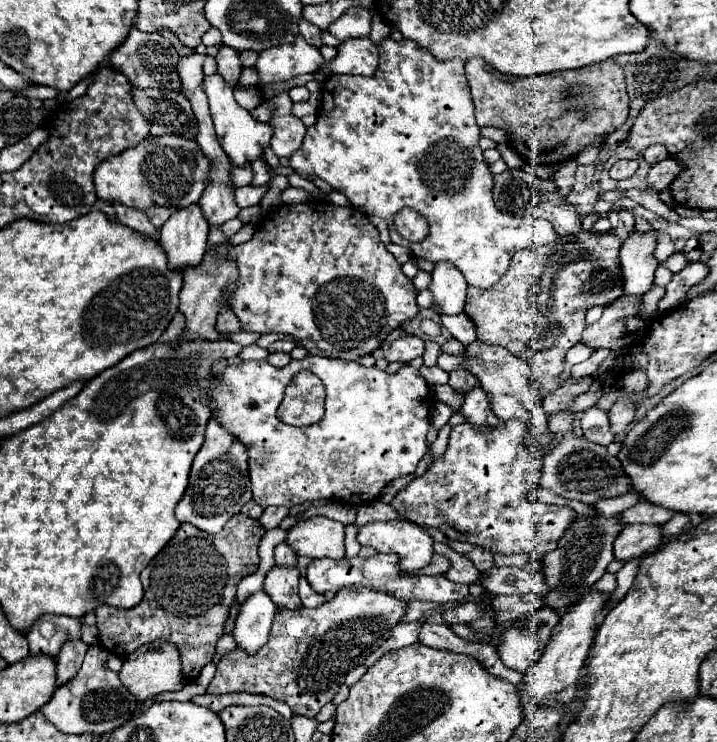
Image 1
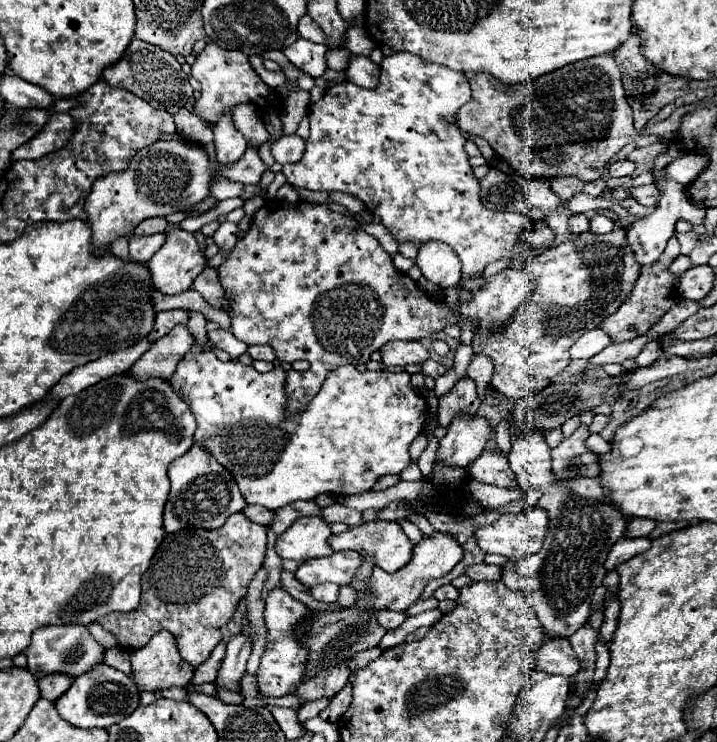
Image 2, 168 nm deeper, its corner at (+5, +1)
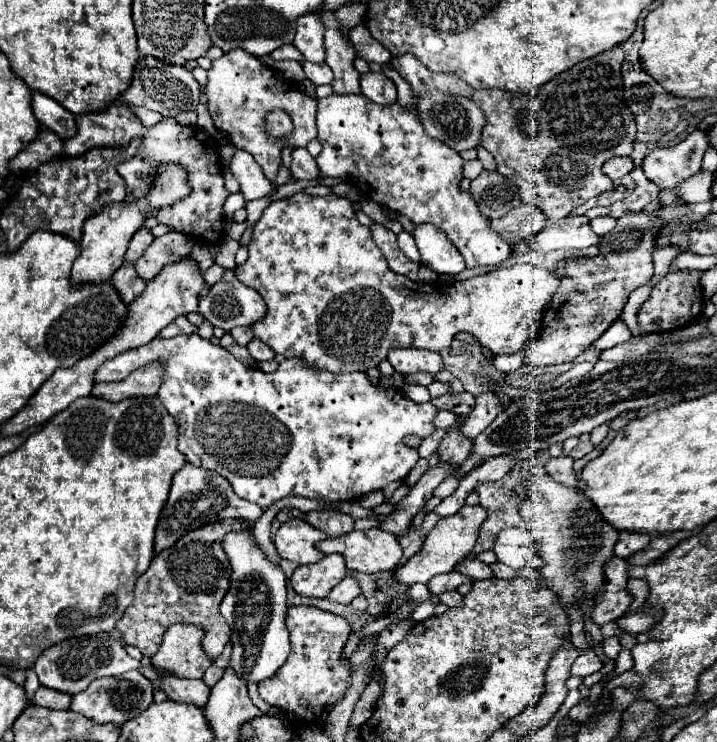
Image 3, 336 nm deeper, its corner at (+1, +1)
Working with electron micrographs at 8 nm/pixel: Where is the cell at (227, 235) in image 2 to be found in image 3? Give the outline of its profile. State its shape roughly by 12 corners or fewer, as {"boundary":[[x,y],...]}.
{"boundary":[[233,271],[199,301],[211,325],[231,331],[267,307]]}

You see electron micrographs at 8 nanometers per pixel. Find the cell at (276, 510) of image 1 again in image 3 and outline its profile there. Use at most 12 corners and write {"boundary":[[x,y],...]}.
{"boundary":[[311,511],[307,523],[339,537],[355,519],[339,511]]}

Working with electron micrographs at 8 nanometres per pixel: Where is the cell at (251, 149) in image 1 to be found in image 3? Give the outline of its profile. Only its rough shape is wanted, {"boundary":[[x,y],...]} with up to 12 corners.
{"boundary":[[235,149],[231,171],[245,201],[275,189],[247,151]]}

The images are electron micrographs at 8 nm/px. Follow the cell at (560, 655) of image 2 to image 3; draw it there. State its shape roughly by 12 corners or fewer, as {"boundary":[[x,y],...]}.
{"boundary":[[595,651],[581,653],[571,675],[587,677],[603,669]]}

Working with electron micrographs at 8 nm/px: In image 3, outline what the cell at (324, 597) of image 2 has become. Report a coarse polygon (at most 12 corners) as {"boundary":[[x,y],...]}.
{"boundary":[[351,573],[331,591],[329,599],[351,603],[361,595],[359,581]]}

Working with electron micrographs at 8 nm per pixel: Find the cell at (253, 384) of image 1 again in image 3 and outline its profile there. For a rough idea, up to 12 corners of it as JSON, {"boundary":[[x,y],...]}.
{"boundary":[[197,333],[161,363],[187,463],[263,509],[407,477],[437,409],[303,359],[245,367]]}

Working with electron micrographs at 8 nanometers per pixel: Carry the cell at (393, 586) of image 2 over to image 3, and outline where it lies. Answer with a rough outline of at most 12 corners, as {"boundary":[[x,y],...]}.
{"boundary":[[481,505],[439,519],[423,549],[395,571],[429,583],[471,555],[487,519]]}

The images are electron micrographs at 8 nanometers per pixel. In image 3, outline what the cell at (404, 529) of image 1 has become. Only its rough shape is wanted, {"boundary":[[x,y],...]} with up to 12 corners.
{"boundary":[[379,527],[317,543],[343,555],[347,569],[393,571],[403,557],[395,535]]}

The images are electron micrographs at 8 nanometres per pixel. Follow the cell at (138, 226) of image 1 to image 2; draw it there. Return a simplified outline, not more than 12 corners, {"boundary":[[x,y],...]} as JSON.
{"boundary":[[125,235],[129,257],[147,263],[163,235]]}

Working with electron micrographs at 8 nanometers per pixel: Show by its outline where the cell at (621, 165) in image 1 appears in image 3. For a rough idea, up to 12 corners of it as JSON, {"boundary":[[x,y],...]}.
{"boundary":[[611,157],[603,165],[609,179],[629,175],[633,171],[631,157]]}

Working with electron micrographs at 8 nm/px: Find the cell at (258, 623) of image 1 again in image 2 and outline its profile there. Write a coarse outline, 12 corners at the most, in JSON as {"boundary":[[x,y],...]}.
{"boundary":[[237,633],[215,681],[219,699],[241,703],[239,679],[251,655],[251,641]]}

